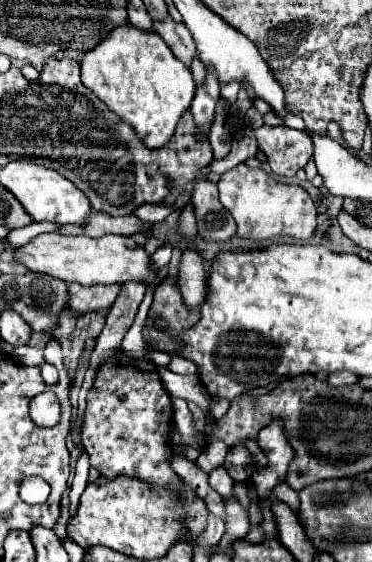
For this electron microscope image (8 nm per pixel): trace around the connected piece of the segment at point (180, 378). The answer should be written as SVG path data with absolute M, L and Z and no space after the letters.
M159 366L157 372L161 374L161 382L165 382L165 390L169 390L171 396L179 396L183 400L193 400L193 402L197 402L197 406L201 410L207 410L211 400L209 400L209 394L205 392L203 384L199 382L197 374L195 376L193 374L187 374L187 376L173 374L163 366Z

